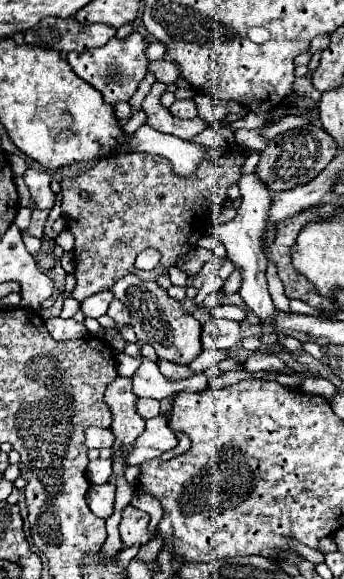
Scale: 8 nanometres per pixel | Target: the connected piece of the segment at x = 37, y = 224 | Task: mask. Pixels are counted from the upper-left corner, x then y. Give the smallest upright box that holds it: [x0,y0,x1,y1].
[28,210,50,238]

